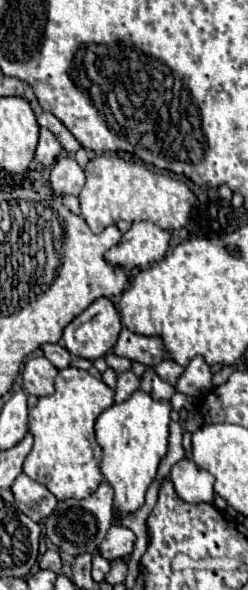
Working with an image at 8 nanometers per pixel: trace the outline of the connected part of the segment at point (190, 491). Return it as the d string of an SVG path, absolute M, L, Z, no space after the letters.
M192 459L178 461L170 471L170 479L174 481L178 497L186 503L210 503L214 497L214 477Z

